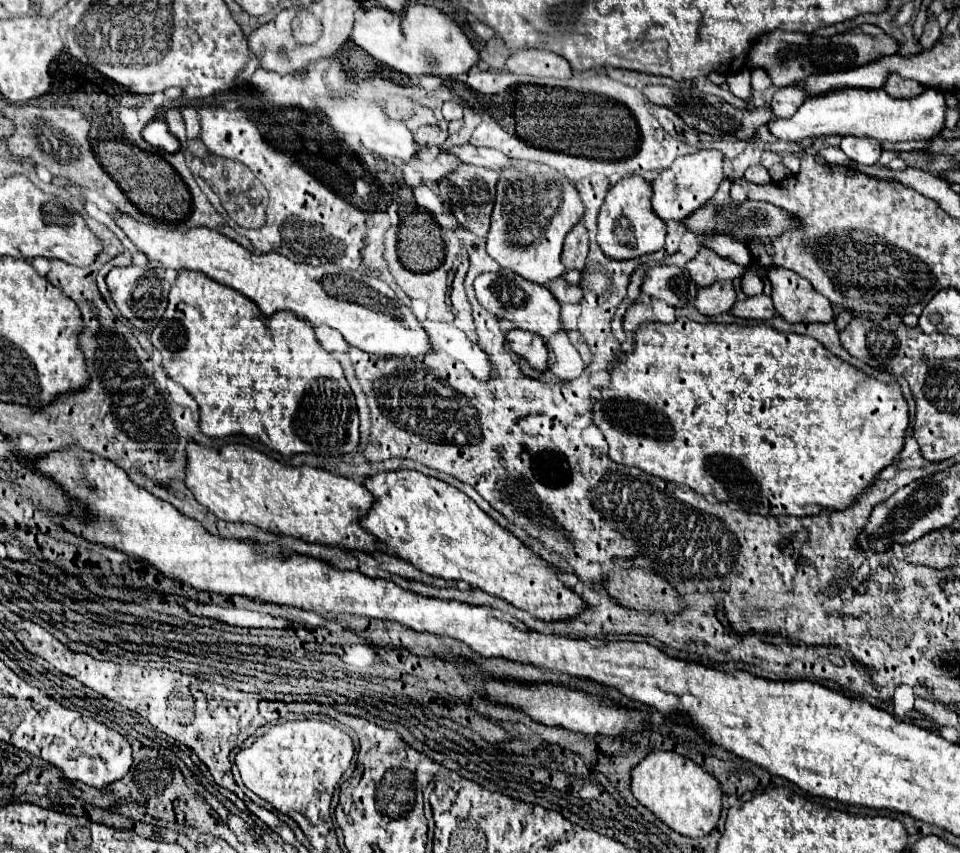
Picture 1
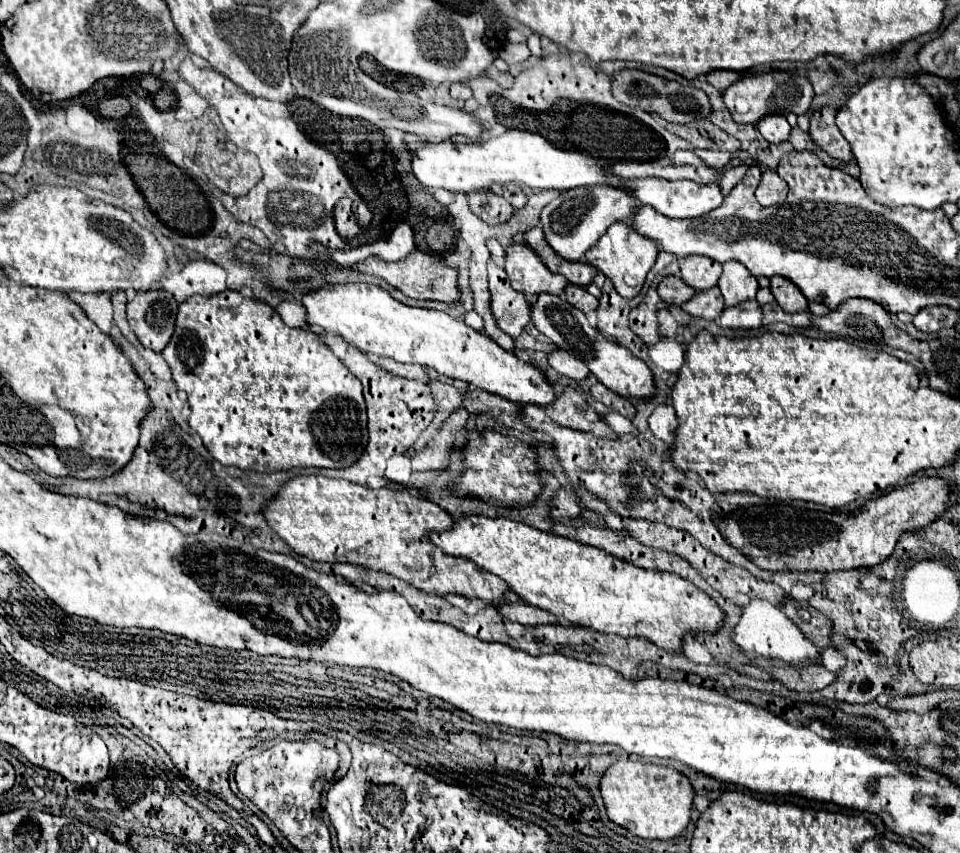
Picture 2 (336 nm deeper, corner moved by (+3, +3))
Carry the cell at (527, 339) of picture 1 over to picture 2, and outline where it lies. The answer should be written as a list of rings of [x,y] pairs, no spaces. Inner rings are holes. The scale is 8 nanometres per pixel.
[[[556,349],[556,351],[550,351],[548,353],[548,363],[550,367],[558,373],[558,375],[564,375],[564,377],[570,377],[574,381],[580,381],[580,379],[586,379],[588,377],[588,367],[586,363],[582,363],[580,359],[572,357],[570,353],[562,351],[562,349]]]

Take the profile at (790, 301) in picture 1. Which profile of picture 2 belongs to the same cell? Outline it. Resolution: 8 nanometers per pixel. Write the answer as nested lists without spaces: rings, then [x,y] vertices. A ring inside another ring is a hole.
[[[778,275],[770,277],[770,291],[786,313],[802,313],[808,309],[808,299],[798,291],[798,287],[794,287],[794,283],[790,283],[790,279]]]

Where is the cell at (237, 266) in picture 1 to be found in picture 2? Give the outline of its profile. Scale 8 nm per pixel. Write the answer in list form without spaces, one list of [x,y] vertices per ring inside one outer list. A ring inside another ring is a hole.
[[[364,281],[326,283],[324,287],[306,291],[302,305],[308,325],[334,331],[364,353],[390,357],[400,363],[426,365],[444,377],[460,379],[514,403],[548,405],[554,401],[546,375],[538,367],[504,351],[490,337],[468,327],[464,321],[442,311],[404,305],[378,285]]]

